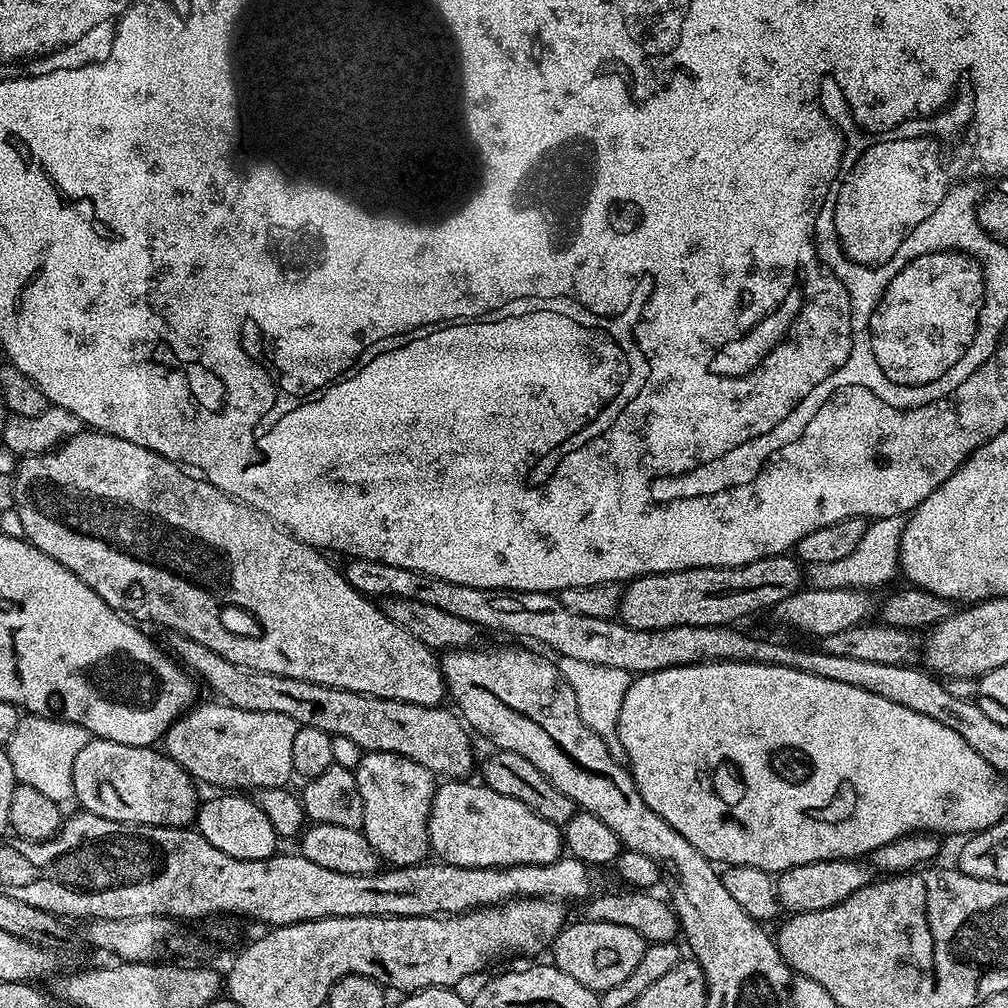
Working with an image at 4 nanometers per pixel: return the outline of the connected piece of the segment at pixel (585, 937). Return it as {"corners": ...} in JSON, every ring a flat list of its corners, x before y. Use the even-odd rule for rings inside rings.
{"corners":[[585,920,575,923,565,923,563,930,554,938,550,949,551,963,555,964,558,970,562,970,562,974,570,974,574,982,582,982,582,986,599,994,610,990,610,986,618,986,618,982,622,982,632,973,634,966,642,962,646,942,637,932,630,930,630,926,614,926,614,922,586,922]]}

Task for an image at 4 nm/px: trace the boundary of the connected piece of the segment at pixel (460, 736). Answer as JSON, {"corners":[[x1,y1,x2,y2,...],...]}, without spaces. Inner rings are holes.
{"corners":[[179,634,167,638,171,655,203,687,205,684,216,695,213,697,231,708,286,714,294,718,296,725,301,728,314,726,331,736,350,738,350,742,358,742,364,752,393,752,402,758,410,758,440,778,464,778,472,768,473,737,461,717,455,711,447,712,444,706,427,708,401,700,387,700,361,692,322,686,298,678,251,672,246,666,238,666,214,654,214,650,202,646,202,642,194,642]]}

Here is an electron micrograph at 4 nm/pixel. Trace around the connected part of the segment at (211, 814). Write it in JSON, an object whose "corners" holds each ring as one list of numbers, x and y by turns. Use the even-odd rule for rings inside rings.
{"corners":[[216,794,213,800,199,805,194,821,195,831,200,833,210,846,218,846,222,854,230,854,230,858,239,860,269,860,277,855,278,837,274,826,270,826,270,818,262,814,255,799,248,794]]}

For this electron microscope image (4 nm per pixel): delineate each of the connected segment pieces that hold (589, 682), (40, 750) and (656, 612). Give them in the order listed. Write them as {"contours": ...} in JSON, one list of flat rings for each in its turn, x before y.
{"contours":[[[559,657,558,667,562,678,574,690,574,698,578,702,578,714,602,742,606,742,606,750,614,759,624,762,628,755,622,746,622,738,618,738,618,714,622,710,622,702,626,698,626,690,630,690,634,679,633,673,626,670,614,670,614,666,594,666,594,662,582,662,578,658]],[[21,715,14,738,6,745,10,766,14,766,17,784,25,784,38,790,50,802,61,806,73,799,74,762,89,742,90,734,82,726,65,720,51,720,45,716]],[[791,555,768,556,765,560,750,562,737,568,687,568,677,572,659,572,653,576,637,576,623,585,620,594,618,619,621,624,634,630,657,632,678,626,706,626,719,628,732,626,743,616,756,612,759,608,775,609,778,602,790,598,802,588,802,568]]]}

